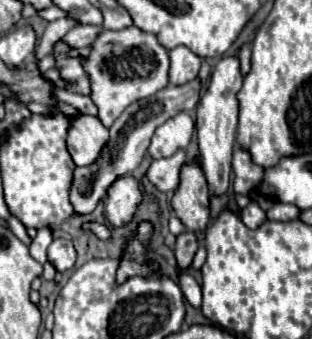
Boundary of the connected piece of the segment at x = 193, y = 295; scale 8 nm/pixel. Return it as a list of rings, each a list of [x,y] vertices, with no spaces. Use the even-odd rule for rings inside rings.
[[[178,270],[178,284],[186,296],[186,301],[194,308],[200,308],[202,304],[202,288],[198,282],[184,270]]]

